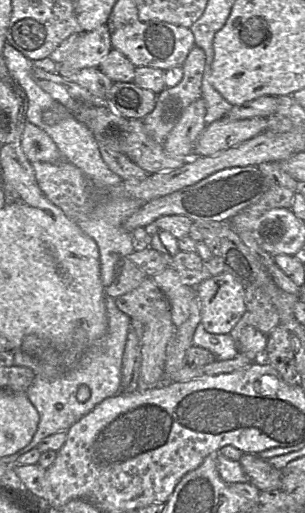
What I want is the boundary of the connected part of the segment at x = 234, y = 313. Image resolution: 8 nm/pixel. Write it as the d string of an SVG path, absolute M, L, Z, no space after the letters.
M220 274L197 287L200 323L211 334L229 334L243 316L245 290L230 275Z

